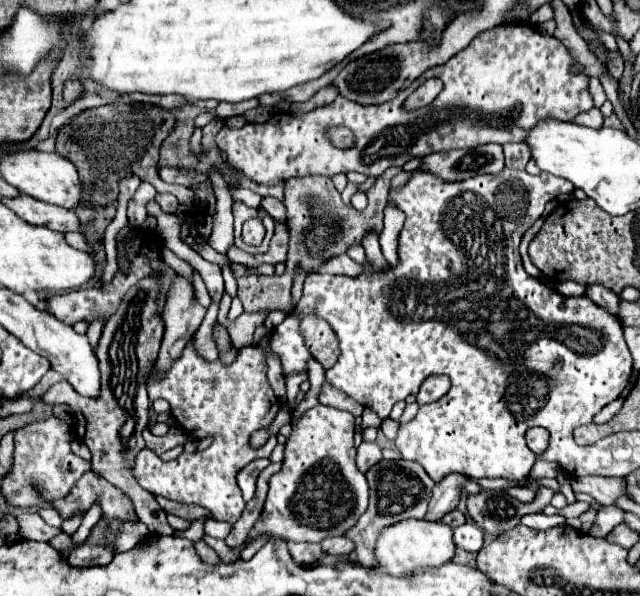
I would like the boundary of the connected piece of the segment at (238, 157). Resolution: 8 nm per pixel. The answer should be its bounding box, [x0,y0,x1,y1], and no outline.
[215,25,593,185]

